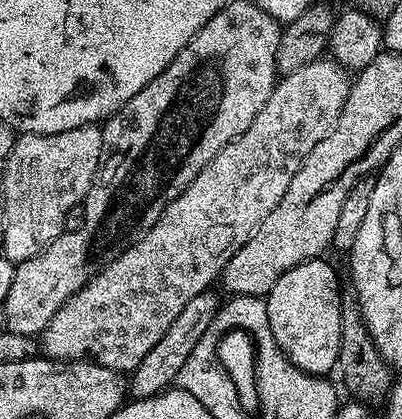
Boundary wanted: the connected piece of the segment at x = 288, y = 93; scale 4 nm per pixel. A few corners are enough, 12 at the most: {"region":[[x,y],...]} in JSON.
{"region":[[283,76],[161,218],[53,314],[42,355],[134,372],[285,198],[349,98]]}

